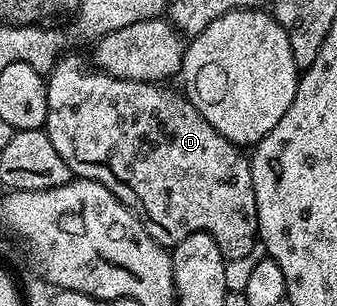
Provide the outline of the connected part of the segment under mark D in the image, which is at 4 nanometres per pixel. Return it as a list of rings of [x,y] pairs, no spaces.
[[[63,58],[54,64],[48,75],[46,84],[46,100],[48,101],[48,113],[46,114],[45,133],[56,145],[56,153],[64,157],[64,165],[68,165],[71,176],[80,179],[91,179],[104,189],[117,197],[128,210],[144,225],[148,232],[157,243],[163,247],[172,249],[177,243],[183,242],[184,237],[188,237],[197,231],[208,233],[220,245],[220,253],[225,259],[234,259],[244,257],[252,251],[255,244],[259,242],[258,238],[258,214],[256,213],[256,193],[252,189],[252,173],[250,172],[249,158],[241,155],[239,148],[230,143],[216,130],[209,121],[201,115],[200,112],[190,103],[185,94],[169,91],[169,86],[159,85],[158,83],[143,83],[137,79],[117,79],[105,73],[99,73],[97,70],[85,71],[78,63]]]

